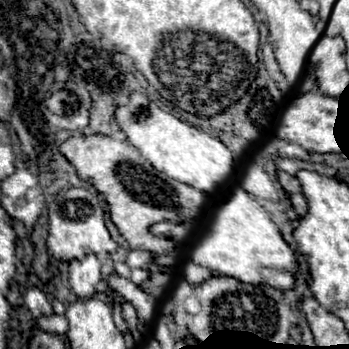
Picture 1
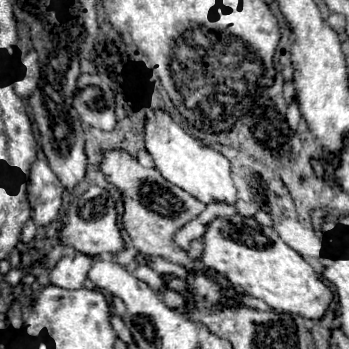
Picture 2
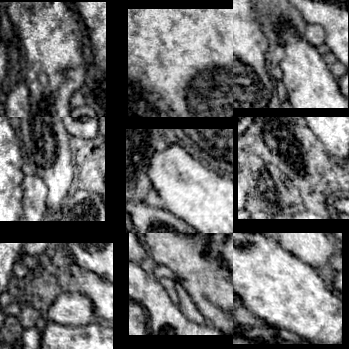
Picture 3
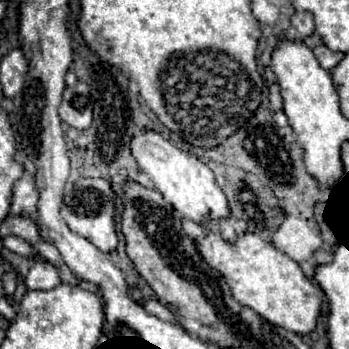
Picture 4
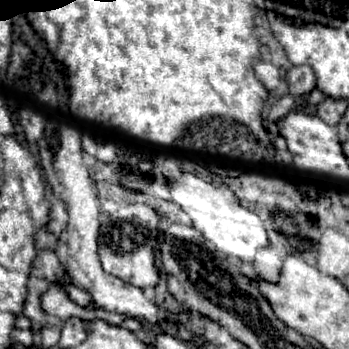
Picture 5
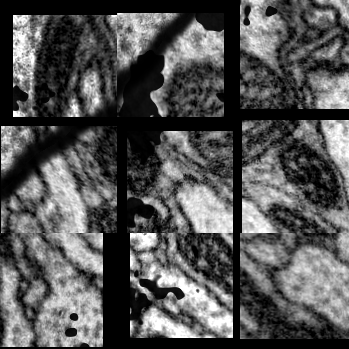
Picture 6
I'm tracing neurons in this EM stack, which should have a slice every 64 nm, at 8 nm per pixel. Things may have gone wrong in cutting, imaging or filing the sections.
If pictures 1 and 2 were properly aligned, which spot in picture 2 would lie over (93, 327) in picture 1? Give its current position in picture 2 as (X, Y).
(74, 312)

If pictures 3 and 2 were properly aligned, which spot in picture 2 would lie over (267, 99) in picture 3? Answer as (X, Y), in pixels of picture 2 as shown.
(272, 93)

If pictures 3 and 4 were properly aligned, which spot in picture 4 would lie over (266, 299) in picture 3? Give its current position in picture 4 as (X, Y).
(243, 287)

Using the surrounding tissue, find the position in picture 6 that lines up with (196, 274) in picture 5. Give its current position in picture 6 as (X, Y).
(185, 241)

